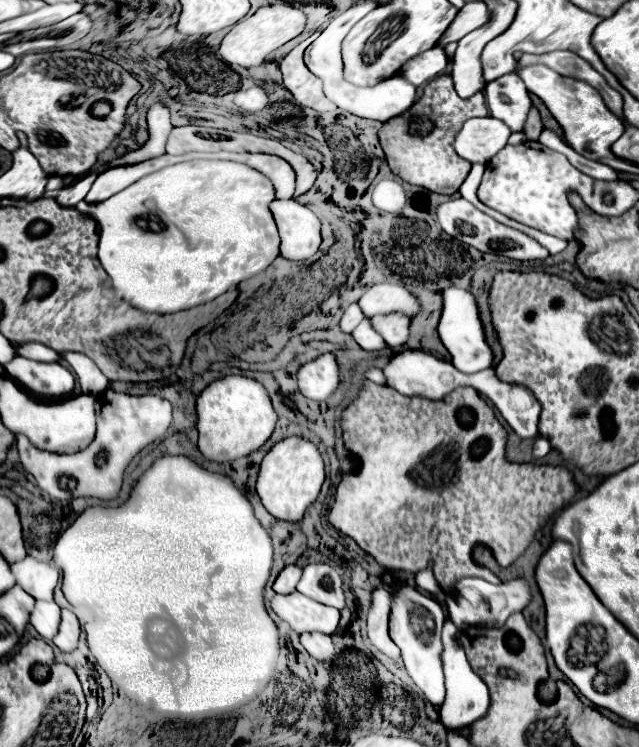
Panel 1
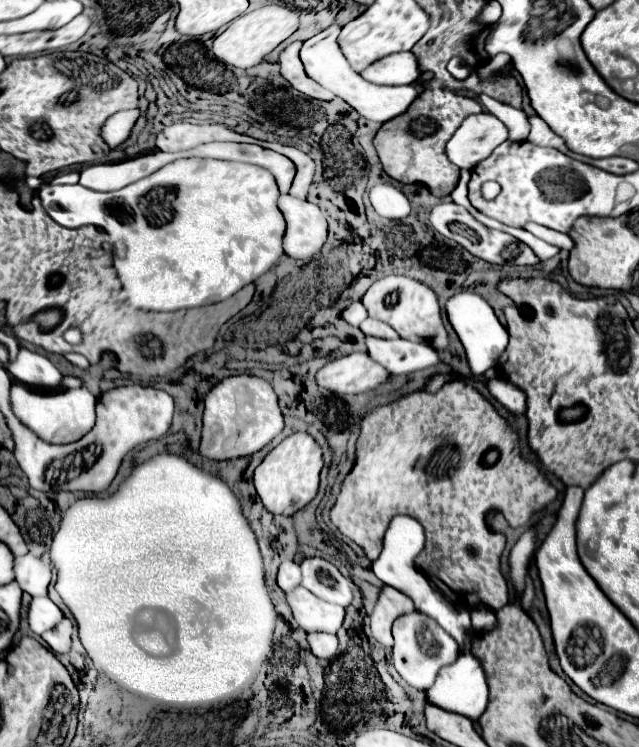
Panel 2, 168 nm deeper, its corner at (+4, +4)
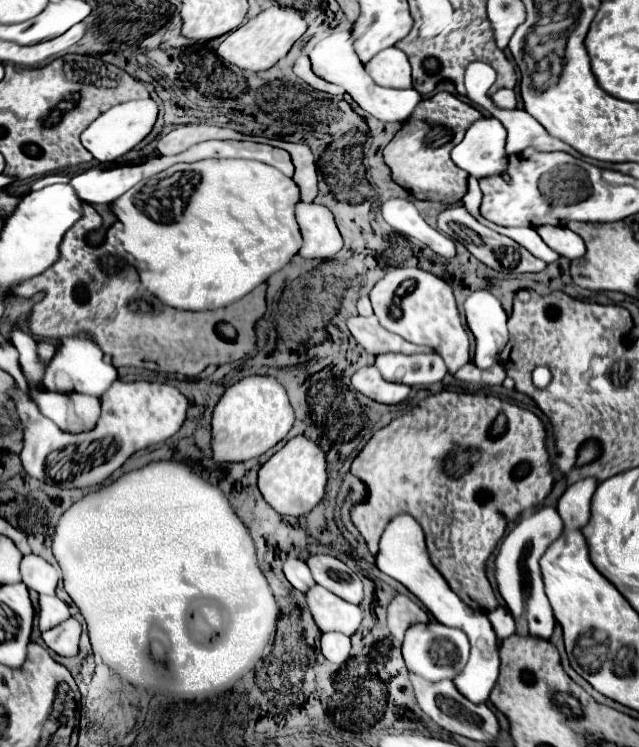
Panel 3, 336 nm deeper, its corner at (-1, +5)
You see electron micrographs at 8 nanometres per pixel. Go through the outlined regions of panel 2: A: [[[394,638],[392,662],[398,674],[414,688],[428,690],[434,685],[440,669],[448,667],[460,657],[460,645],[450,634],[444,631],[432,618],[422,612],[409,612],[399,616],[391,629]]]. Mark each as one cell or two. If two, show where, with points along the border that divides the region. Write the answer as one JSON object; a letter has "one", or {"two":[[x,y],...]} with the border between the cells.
{"A":"one"}

